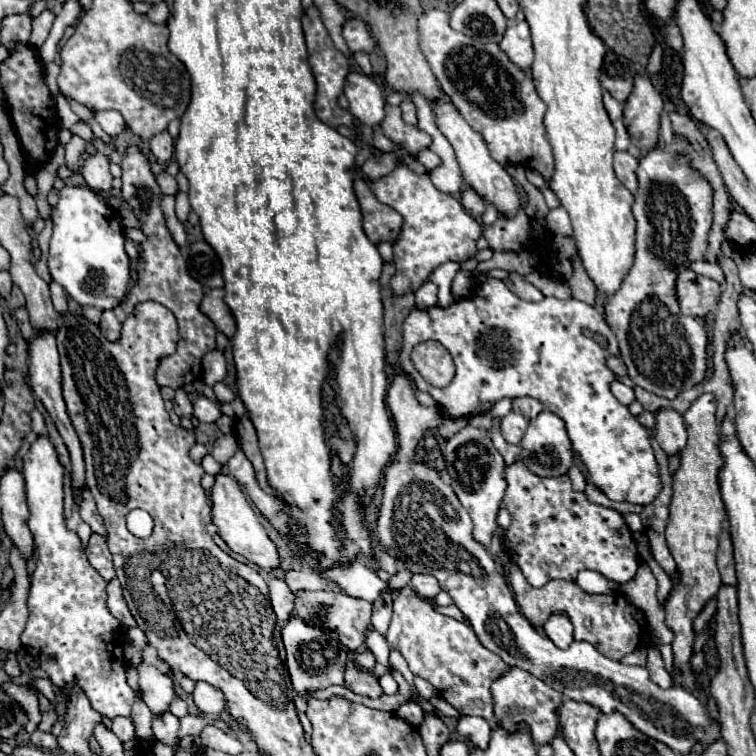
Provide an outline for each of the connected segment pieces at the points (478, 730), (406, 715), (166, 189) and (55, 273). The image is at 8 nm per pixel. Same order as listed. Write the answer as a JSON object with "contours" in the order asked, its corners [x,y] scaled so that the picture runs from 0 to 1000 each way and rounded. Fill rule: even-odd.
{"contours":[[[[610,947],[604,958],[604,971],[623,979],[631,989],[644,989],[649,979],[649,958],[642,950]]],[[[536,929],[528,939],[525,939],[525,944],[536,952],[536,955],[541,955],[544,960],[549,960],[549,963],[554,963],[557,960],[557,955],[560,955],[560,939],[552,934],[552,931],[546,931],[546,929]]],[[[213,228],[213,230],[208,233],[208,241],[210,241],[216,257],[231,259],[231,257],[237,254],[237,251],[234,251],[234,238],[231,238],[231,233],[226,233],[226,230],[221,230],[221,228]]],[[[86,246],[78,254],[78,267],[70,275],[67,288],[70,288],[70,312],[65,323],[65,357],[70,370],[81,376],[104,405],[126,405],[131,410],[157,405],[171,386],[171,370],[173,370],[173,344],[163,328],[165,307],[157,280],[128,265],[118,251]]]]}

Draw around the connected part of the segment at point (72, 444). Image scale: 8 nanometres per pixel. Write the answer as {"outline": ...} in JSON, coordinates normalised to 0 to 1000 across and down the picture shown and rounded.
{"outline":[[[60,442],[60,447],[46,447],[41,460],[38,460],[38,500],[41,500],[41,513],[49,521],[49,526],[57,532],[60,542],[65,545],[67,556],[73,558],[78,574],[83,577],[89,595],[94,601],[94,640],[97,648],[110,648],[112,646],[112,611],[110,611],[110,593],[104,585],[104,577],[94,561],[94,553],[89,548],[89,537],[83,529],[83,516],[81,516],[81,484],[78,484],[78,466],[75,466],[75,455],[73,455],[73,444],[70,442]]]}

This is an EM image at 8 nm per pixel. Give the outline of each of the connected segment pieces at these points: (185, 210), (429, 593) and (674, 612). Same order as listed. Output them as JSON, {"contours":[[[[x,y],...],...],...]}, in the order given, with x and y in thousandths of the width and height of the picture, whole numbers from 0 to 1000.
{"contours":[[[[237,254],[237,257],[231,259],[231,265],[234,265],[234,288],[237,288],[239,294],[245,294],[245,291],[247,291],[247,286],[250,286],[250,280],[253,280],[250,262],[247,262],[247,257],[245,257],[245,254]]],[[[546,759],[544,775],[546,775],[560,791],[567,791],[567,794],[573,794],[573,791],[583,783],[583,775],[581,775],[578,765],[570,762],[570,759]]],[[[927,521],[903,548],[911,582],[901,598],[901,616],[890,627],[890,661],[885,669],[885,693],[880,701],[882,720],[901,759],[901,770],[890,775],[890,783],[880,796],[882,828],[893,836],[893,878],[903,889],[901,894],[890,894],[890,899],[911,913],[922,913],[922,894],[911,881],[917,865],[917,820],[954,775],[946,735],[954,693],[962,685],[962,677],[951,648],[951,622],[956,616],[956,603],[951,595],[951,563],[946,556],[946,542],[948,534],[943,521]]]]}

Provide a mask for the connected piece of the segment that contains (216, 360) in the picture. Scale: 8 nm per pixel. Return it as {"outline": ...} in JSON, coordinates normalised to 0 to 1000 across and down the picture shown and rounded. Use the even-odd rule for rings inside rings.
{"outline":[[[282,463],[274,467],[267,476],[269,501],[274,509],[284,509],[299,496],[299,476],[295,466]]]}

